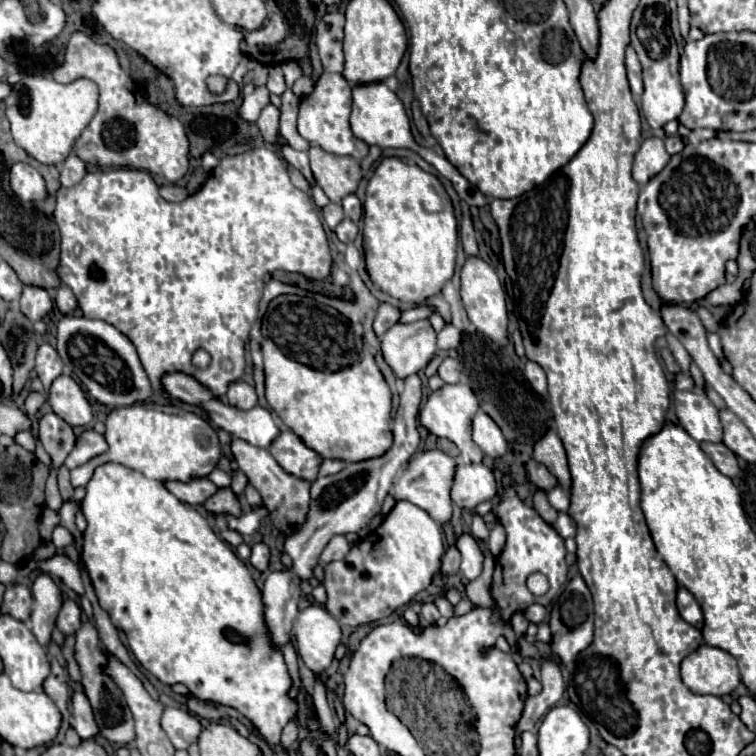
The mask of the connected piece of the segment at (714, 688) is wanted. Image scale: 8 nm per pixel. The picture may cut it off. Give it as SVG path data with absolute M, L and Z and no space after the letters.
M701 645L681 663L683 683L697 695L729 695L741 683L737 661L723 649Z

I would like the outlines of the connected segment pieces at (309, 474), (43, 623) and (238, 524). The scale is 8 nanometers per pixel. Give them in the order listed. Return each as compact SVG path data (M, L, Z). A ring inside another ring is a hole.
M283 431L269 447L269 453L289 475L295 475L297 479L315 481L319 475L323 457L309 449L293 431Z
M41 573L33 583L33 609L29 617L29 627L41 645L49 645L51 631L55 627L55 617L63 605L61 589L51 575Z
M253 507L249 513L245 513L245 515L237 517L237 519L225 515L229 527L235 529L235 531L239 531L241 535L253 535L259 529L259 525L261 525L261 521L265 517L267 517L267 509L265 507Z

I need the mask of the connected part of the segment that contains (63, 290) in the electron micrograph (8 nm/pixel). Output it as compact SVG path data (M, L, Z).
M59 285L57 287L55 305L59 307L61 313L73 313L77 309L77 299L73 297L73 291L67 285Z

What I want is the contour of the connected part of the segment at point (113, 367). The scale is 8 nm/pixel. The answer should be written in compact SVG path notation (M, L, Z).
M79 313L63 315L57 323L57 353L67 371L103 405L123 407L145 401L153 395L135 345L119 329L101 319L87 319Z

